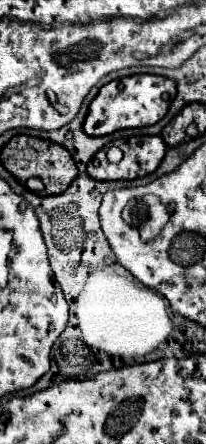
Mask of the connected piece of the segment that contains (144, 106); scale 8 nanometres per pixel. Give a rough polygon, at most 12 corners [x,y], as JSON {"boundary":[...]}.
{"boundary":[[134,74],[104,84],[84,132],[152,126],[176,82]]}

